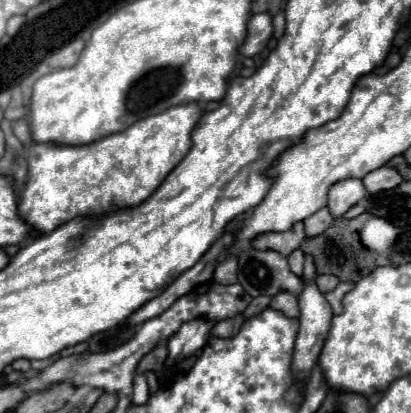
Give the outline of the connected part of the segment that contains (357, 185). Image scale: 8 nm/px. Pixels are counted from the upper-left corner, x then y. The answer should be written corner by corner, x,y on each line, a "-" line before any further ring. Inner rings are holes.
342,179
336,181
330,187
330,195
328,195
328,209
334,217
342,217
352,205
356,205
360,199
364,199
368,195
368,191
364,189
362,179

